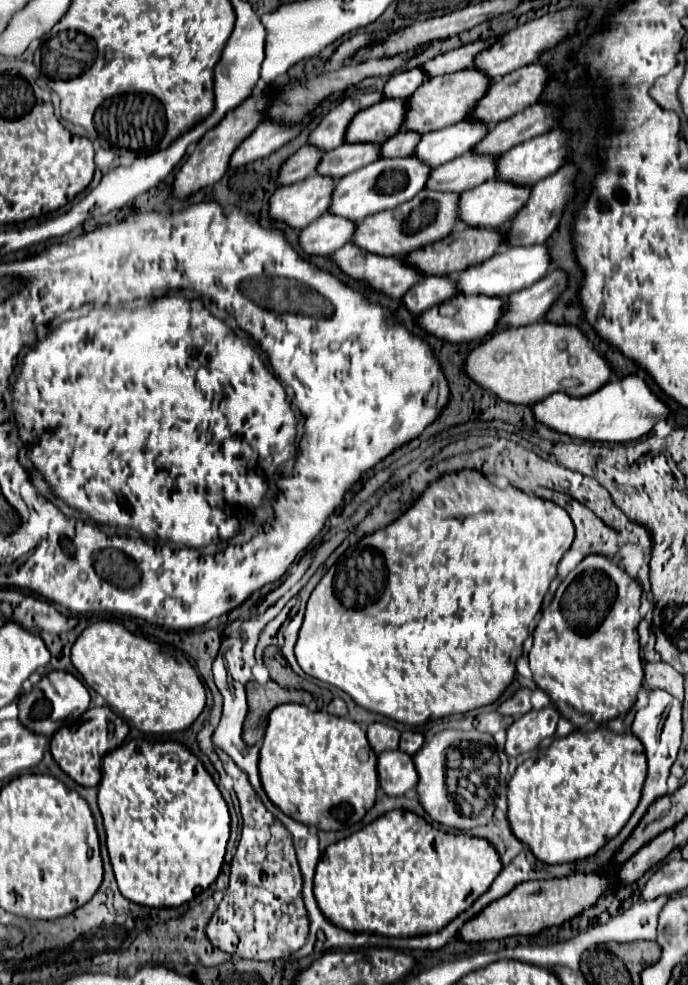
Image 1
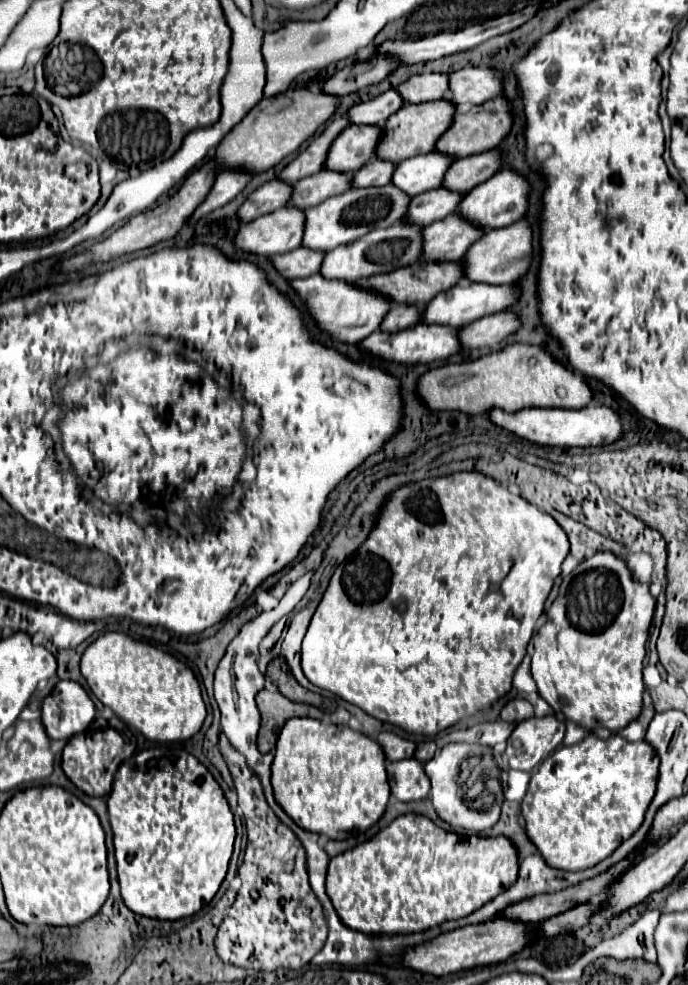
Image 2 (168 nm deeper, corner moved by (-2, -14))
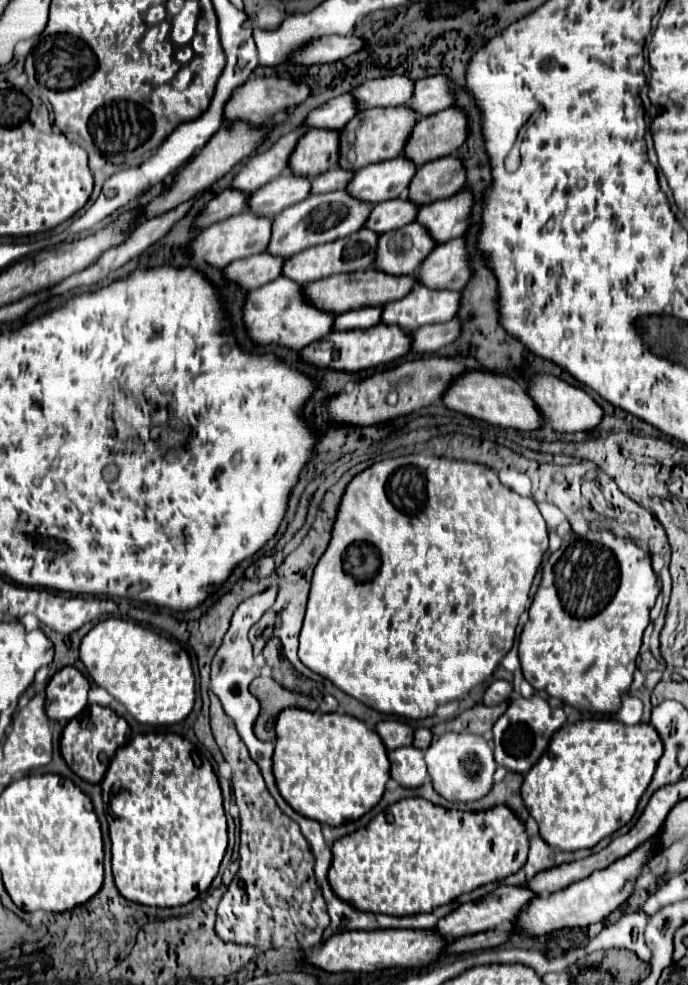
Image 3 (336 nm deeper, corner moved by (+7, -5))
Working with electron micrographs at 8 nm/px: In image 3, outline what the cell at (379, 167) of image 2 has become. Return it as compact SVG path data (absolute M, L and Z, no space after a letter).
M336 167L328 169L326 173L322 173L310 181L310 185L312 185L310 195L320 195L320 193L344 189L344 185L348 185L352 175L354 175L352 171L344 171L344 169L336 169Z

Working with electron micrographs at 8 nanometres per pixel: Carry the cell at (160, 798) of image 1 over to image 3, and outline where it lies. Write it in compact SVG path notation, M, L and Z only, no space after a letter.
M176 733L136 735L118 749L100 783L112 839L112 871L118 891L128 901L152 907L186 905L204 893L218 873L228 847L222 791L212 765L196 763L194 751L194 745Z

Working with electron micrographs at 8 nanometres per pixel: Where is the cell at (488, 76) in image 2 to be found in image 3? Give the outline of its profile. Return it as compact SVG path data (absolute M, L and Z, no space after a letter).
M434 75L428 79L420 79L414 83L414 93L410 101L410 109L426 117L430 113L438 113L452 105L452 95L448 93L450 81L444 75Z

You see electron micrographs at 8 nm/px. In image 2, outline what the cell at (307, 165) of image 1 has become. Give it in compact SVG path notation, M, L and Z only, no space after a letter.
M271 180L267 184L259 186L247 198L247 202L239 208L241 222L255 220L263 214L269 214L269 212L275 212L275 210L287 206L291 202L291 194L293 194L293 186L283 180Z

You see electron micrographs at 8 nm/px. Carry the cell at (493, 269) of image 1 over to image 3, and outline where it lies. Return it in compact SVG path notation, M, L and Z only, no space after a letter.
M416 285L406 297L384 305L380 321L384 325L398 325L400 329L414 331L428 323L454 319L454 309L458 309L456 291L434 291Z

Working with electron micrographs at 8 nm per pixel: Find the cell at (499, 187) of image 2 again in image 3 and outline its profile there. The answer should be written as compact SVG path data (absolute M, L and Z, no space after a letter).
M460 191L456 197L434 201L426 207L422 205L422 209L416 215L416 223L426 227L436 245L442 245L466 233L470 221L470 209L472 209L472 195L468 191Z

